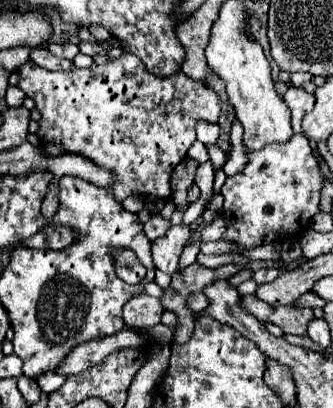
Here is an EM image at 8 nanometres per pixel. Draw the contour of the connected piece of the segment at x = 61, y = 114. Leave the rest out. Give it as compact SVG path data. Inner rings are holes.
M122 53L118 59L112 59L102 67L74 67L72 71L48 71L28 61L20 67L20 89L34 99L36 109L42 113L40 137L44 137L48 143L48 149L44 151L50 151L52 145L58 145L60 149L56 151L80 153L98 165L112 169L116 173L114 195L120 201L128 195L154 195L160 199L170 197L172 171L182 159L186 159L186 151L196 141L196 121L206 119L216 123L220 115L220 99L212 89L206 87L206 83L192 81L184 73L164 79L154 77L132 53Z

